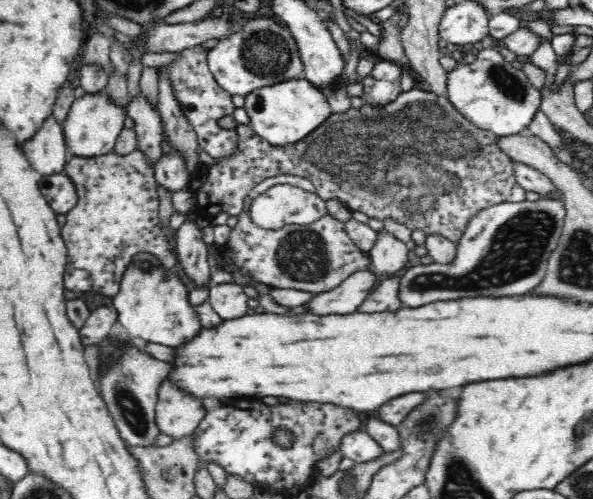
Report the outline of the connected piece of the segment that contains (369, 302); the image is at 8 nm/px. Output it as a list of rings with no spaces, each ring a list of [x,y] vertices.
[[[390,276],[381,278],[379,285],[372,290],[370,296],[357,308],[360,314],[372,312],[394,312],[401,308],[398,298],[399,278]]]

